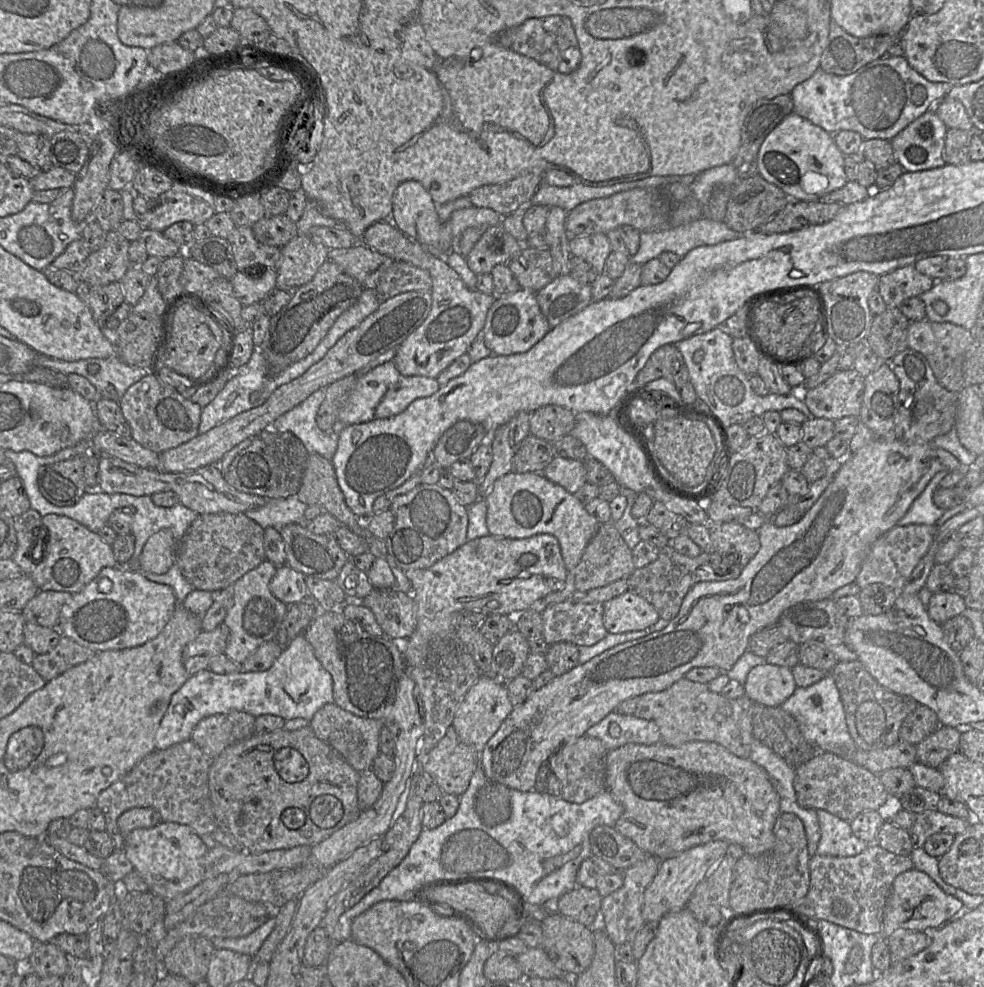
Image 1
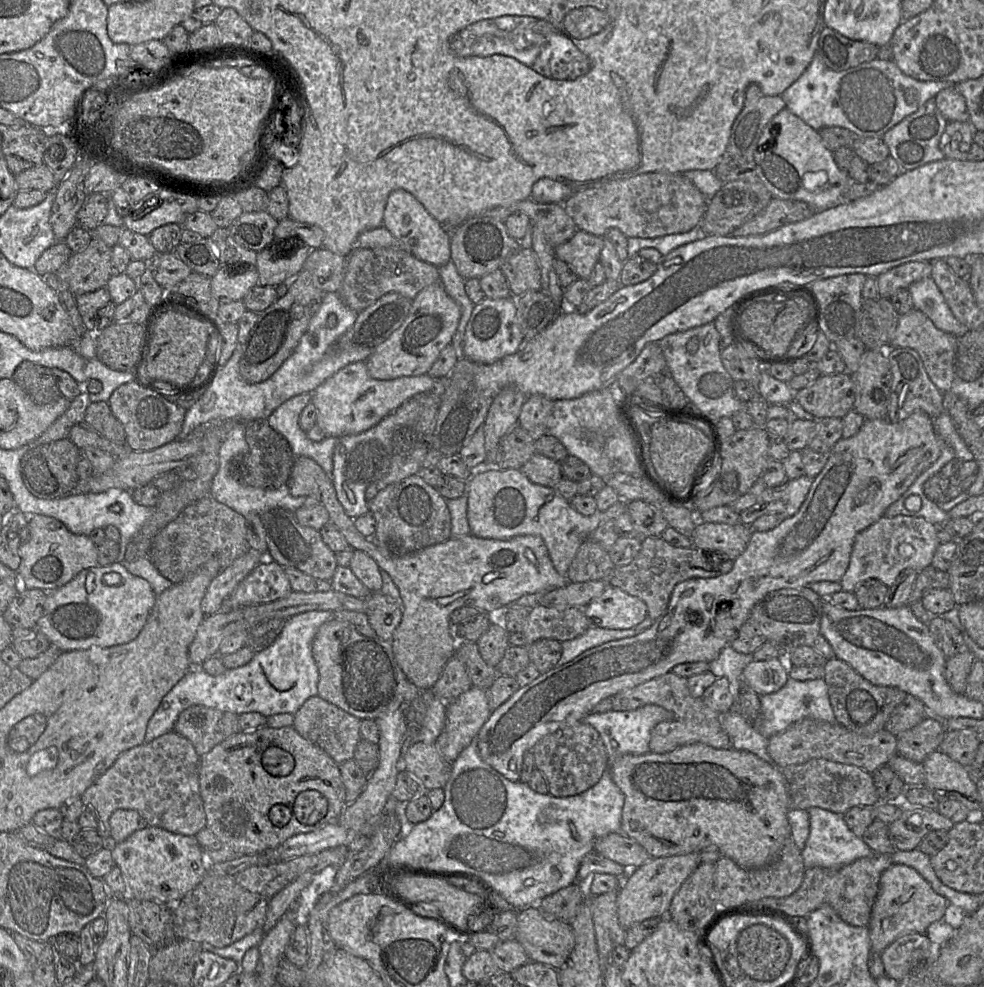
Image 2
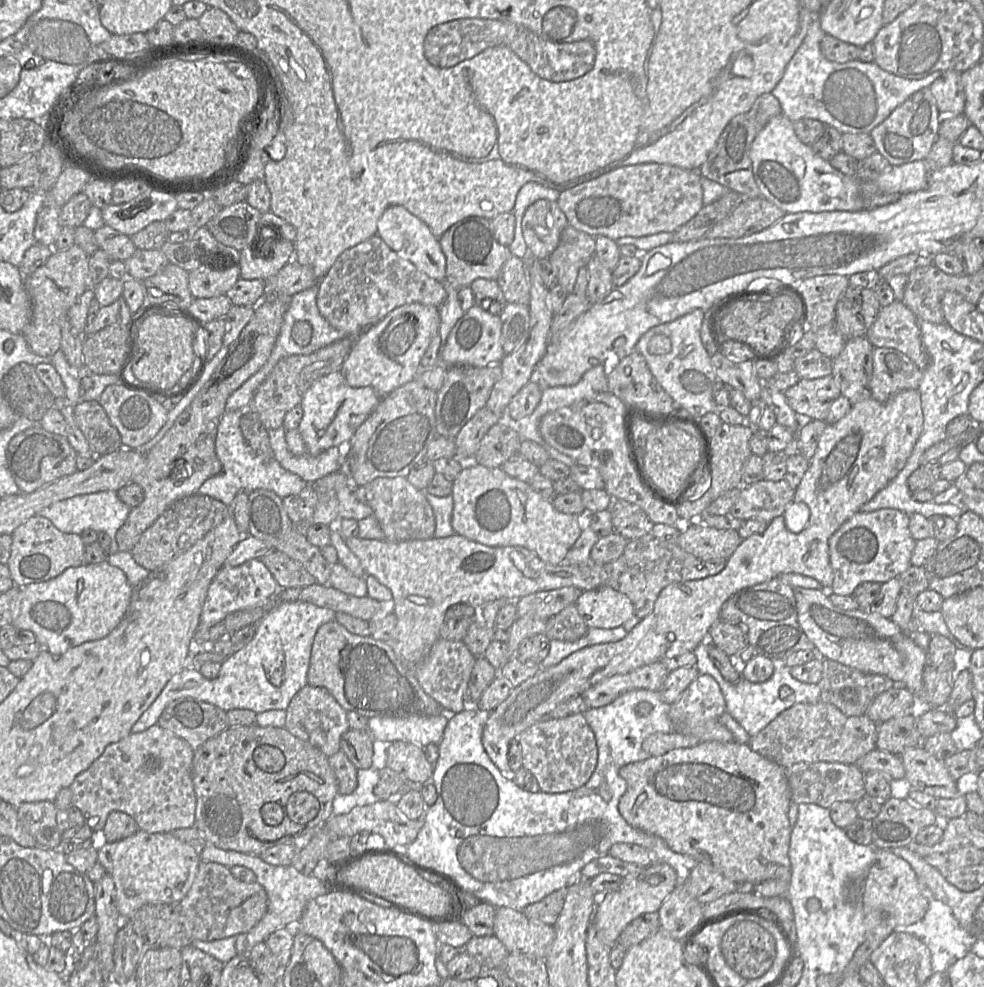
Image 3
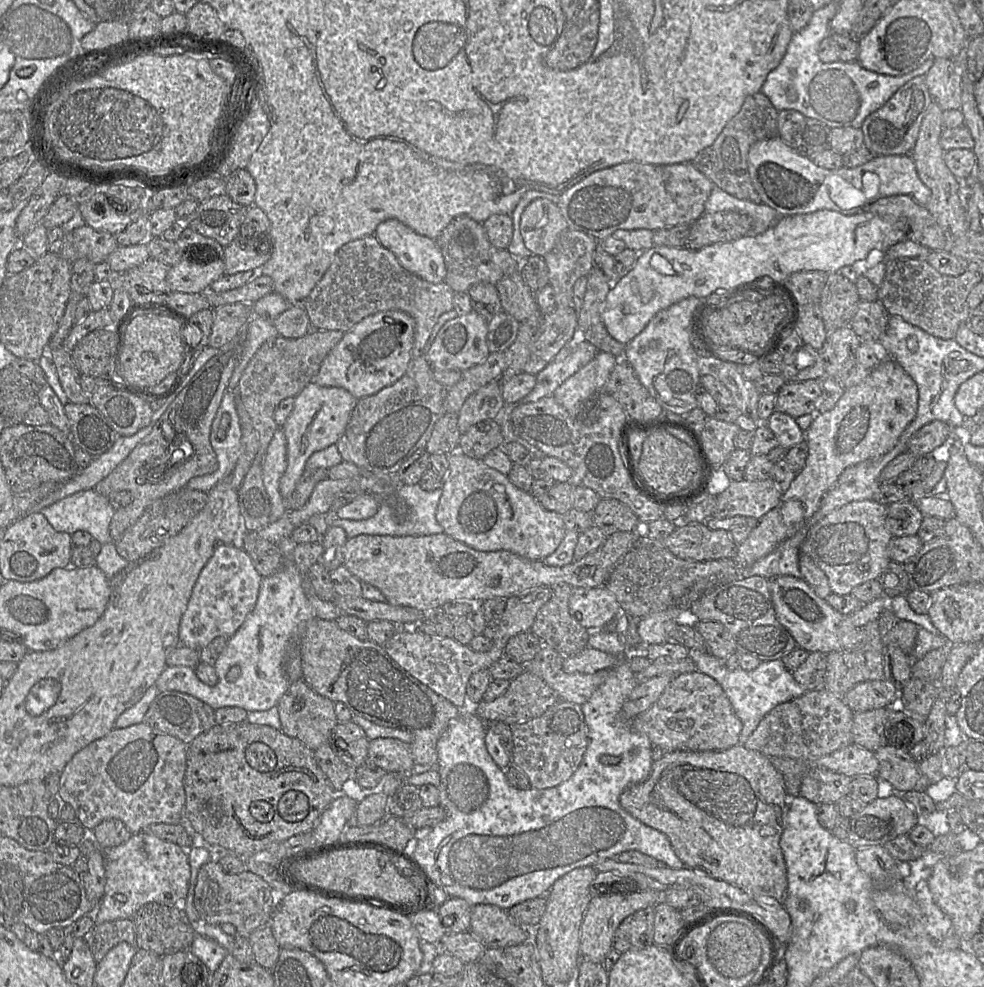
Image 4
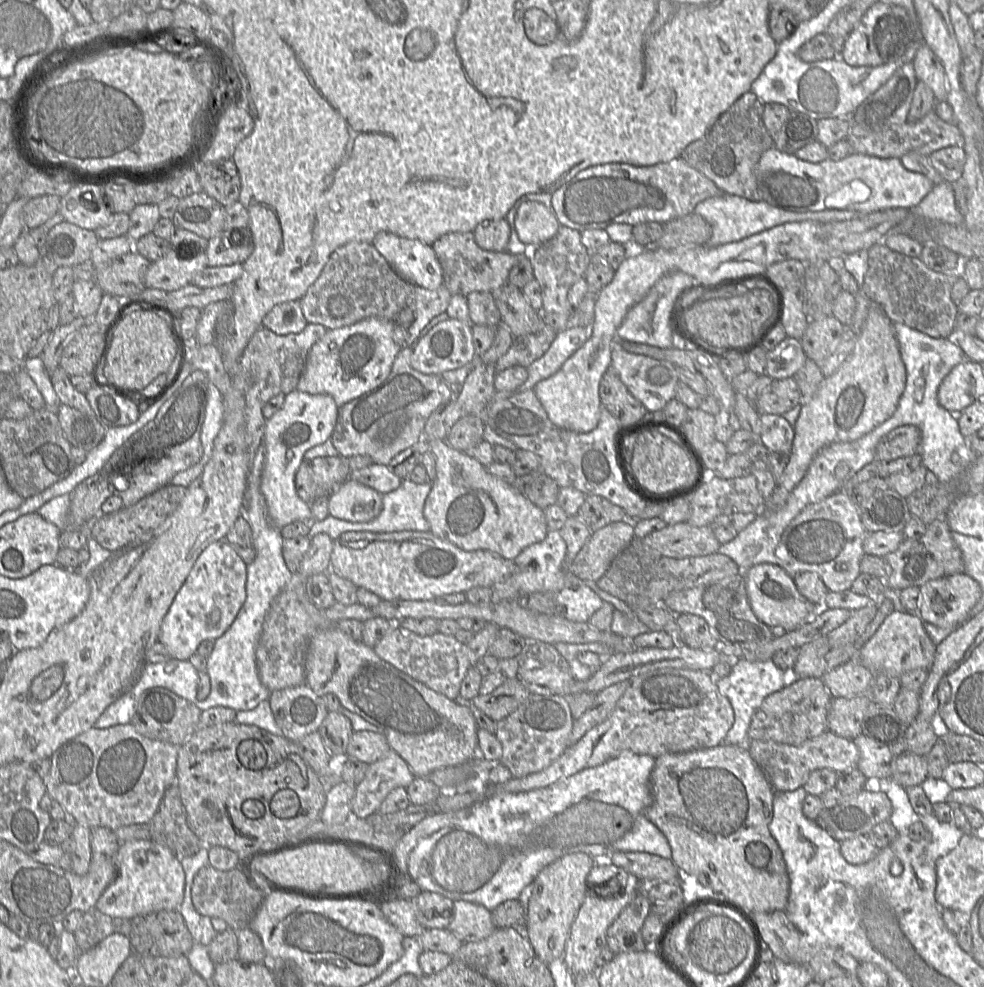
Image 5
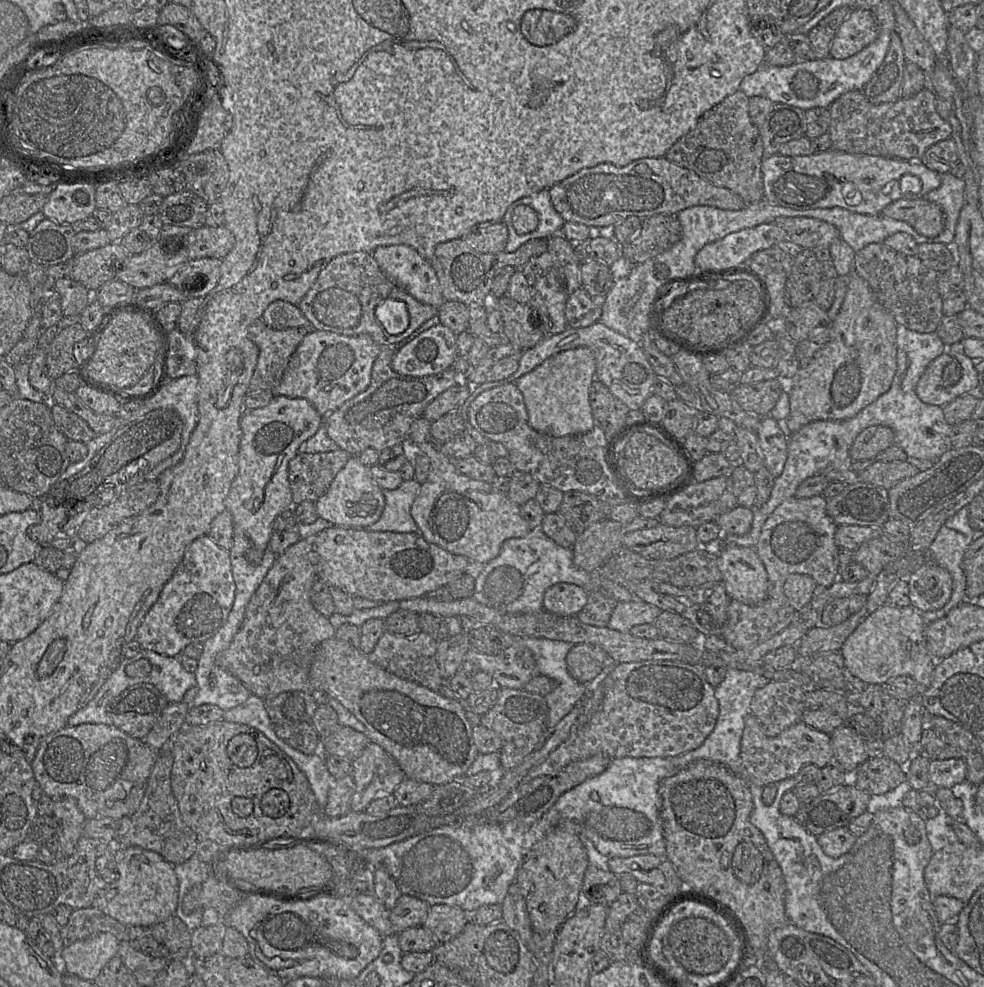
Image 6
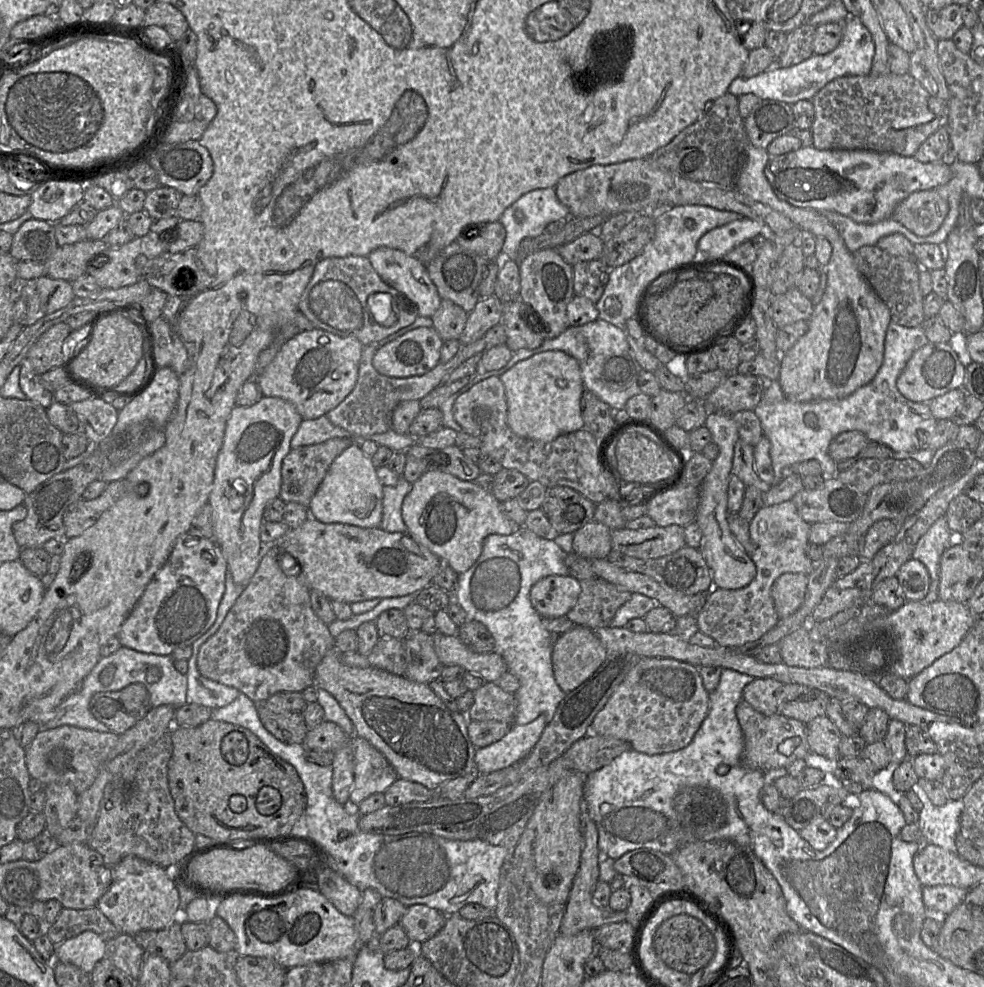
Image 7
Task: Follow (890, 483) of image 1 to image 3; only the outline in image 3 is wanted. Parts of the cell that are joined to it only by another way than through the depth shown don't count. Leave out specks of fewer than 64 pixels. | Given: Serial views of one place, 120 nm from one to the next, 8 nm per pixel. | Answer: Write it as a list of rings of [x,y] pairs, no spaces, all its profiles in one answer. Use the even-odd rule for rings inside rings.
[[[909,389],[909,390],[903,390],[895,395],[893,395],[888,401],[886,402],[879,402],[873,397],[866,398],[864,400],[861,400],[859,402],[856,402],[852,404],[850,411],[839,421],[837,421],[834,424],[828,424],[825,428],[824,432],[822,433],[818,446],[816,448],[816,451],[812,458],[810,459],[809,467],[805,474],[803,475],[800,483],[795,488],[795,494],[793,498],[793,502],[804,502],[808,505],[810,509],[810,517],[809,520],[805,526],[805,528],[799,532],[799,533],[793,533],[789,531],[785,526],[785,521],[783,516],[776,517],[772,519],[767,528],[761,532],[756,533],[748,538],[744,539],[741,544],[736,548],[734,553],[727,559],[726,565],[724,569],[713,576],[708,576],[703,579],[698,580],[688,580],[685,582],[679,582],[672,585],[667,586],[664,588],[658,599],[656,600],[654,604],[654,608],[652,612],[642,618],[640,622],[631,630],[628,632],[627,636],[623,638],[622,640],[614,643],[606,643],[606,644],[597,644],[593,646],[589,646],[586,648],[583,648],[565,659],[563,659],[560,663],[558,663],[555,666],[552,666],[550,668],[540,668],[536,675],[534,675],[532,678],[526,680],[518,687],[512,688],[512,691],[508,695],[508,697],[499,704],[493,711],[489,712],[488,714],[484,715],[484,728],[483,728],[483,734],[482,734],[482,744],[483,747],[488,754],[491,761],[496,765],[496,767],[500,770],[501,773],[507,773],[508,778],[512,779],[512,771],[510,769],[509,763],[508,763],[508,749],[510,742],[519,736],[521,732],[529,728],[530,726],[542,721],[544,717],[546,717],[552,710],[554,710],[559,704],[562,702],[565,702],[569,700],[570,698],[582,696],[582,694],[591,688],[592,686],[596,685],[600,681],[602,681],[605,678],[614,676],[614,675],[621,675],[629,673],[639,667],[655,663],[655,662],[661,662],[664,658],[671,658],[678,655],[682,655],[686,652],[692,652],[699,644],[705,643],[708,640],[708,635],[711,627],[720,620],[720,612],[723,604],[726,602],[726,600],[732,596],[737,591],[744,589],[746,587],[754,586],[756,584],[769,581],[771,579],[777,578],[782,574],[786,573],[799,573],[811,578],[814,578],[820,584],[823,588],[827,589],[827,592],[829,593],[833,580],[834,580],[834,572],[830,564],[830,555],[829,555],[829,539],[830,537],[838,530],[838,528],[847,521],[850,517],[852,517],[855,513],[859,512],[862,508],[862,506],[867,503],[869,500],[871,500],[881,489],[883,489],[892,479],[896,477],[896,475],[903,469],[903,467],[906,465],[909,457],[912,454],[913,448],[922,432],[923,428],[923,412],[922,412],[922,406],[921,406],[921,397],[918,390],[915,389]]]

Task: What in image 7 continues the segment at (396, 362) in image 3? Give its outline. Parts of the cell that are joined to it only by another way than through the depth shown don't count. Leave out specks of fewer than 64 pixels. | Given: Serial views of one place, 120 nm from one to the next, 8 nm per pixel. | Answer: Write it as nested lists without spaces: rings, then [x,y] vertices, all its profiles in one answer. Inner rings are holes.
[[[315,328],[289,339],[273,360],[254,379],[263,396],[280,397],[292,403],[303,420],[326,415],[354,389],[364,345],[355,337],[341,337]]]

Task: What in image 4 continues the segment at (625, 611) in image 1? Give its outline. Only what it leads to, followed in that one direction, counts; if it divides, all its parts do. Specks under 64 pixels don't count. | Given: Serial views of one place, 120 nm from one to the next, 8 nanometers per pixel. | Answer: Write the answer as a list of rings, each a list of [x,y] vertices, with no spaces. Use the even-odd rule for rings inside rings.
[[[604,586],[573,588],[569,598],[570,615],[585,629],[603,629],[622,613],[616,597]]]

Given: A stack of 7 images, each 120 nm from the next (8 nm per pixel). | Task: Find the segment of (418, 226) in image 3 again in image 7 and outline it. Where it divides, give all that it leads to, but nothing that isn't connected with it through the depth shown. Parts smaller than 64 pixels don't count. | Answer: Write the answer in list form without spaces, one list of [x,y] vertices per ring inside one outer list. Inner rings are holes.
[[[388,247],[377,248],[367,257],[379,276],[401,295],[408,298],[407,302],[412,307],[417,307],[418,316],[432,317],[435,314],[441,305],[442,298],[431,280],[425,264],[401,250]]]

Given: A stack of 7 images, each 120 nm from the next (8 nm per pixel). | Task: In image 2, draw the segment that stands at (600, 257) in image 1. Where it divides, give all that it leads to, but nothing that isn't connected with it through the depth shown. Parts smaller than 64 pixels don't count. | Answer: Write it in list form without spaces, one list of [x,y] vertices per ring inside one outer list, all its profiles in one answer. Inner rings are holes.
[[[578,230],[571,239],[555,248],[555,256],[566,262],[578,279],[588,279],[603,246],[601,236]]]

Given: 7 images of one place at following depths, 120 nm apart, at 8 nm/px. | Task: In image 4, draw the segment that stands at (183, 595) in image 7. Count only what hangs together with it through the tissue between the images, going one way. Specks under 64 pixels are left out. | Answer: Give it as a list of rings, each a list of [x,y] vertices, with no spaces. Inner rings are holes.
[[[218,544],[201,570],[179,626],[180,644],[200,650],[215,638],[230,638],[253,610],[262,576],[240,545]]]

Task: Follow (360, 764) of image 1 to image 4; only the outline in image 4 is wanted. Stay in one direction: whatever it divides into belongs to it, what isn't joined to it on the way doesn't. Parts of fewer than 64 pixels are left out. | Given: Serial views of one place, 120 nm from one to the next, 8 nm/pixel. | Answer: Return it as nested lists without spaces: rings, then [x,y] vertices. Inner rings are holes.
[[[303,680],[291,683],[276,707],[279,712],[281,731],[299,740],[313,751],[329,742],[330,734],[338,724],[334,702],[319,695]]]

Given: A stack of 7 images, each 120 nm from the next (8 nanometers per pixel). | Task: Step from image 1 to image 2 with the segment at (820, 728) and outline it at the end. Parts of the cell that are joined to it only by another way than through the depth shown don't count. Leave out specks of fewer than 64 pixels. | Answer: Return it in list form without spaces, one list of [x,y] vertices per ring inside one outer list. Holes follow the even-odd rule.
[[[789,677],[780,690],[771,694],[761,695],[759,699],[761,701],[761,712],[757,719],[752,722],[752,726],[765,738],[770,738],[786,730],[789,726],[804,718],[837,723],[824,679],[797,681]]]

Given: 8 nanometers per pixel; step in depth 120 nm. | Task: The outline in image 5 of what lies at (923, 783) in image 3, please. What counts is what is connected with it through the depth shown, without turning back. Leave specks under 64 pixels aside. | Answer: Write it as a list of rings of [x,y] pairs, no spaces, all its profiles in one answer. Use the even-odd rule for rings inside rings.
[[[863,734],[852,741],[859,750],[857,770],[866,778],[890,779],[894,758],[890,748]]]

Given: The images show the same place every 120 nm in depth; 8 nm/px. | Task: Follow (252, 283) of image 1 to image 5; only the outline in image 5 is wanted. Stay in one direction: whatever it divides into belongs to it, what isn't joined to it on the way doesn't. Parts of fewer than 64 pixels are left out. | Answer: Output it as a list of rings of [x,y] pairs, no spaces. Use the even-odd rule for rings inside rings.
[[[172,247],[162,258],[150,262],[144,277],[145,285],[166,292],[178,290],[190,284],[193,276],[207,266],[206,250],[187,250],[180,255]]]

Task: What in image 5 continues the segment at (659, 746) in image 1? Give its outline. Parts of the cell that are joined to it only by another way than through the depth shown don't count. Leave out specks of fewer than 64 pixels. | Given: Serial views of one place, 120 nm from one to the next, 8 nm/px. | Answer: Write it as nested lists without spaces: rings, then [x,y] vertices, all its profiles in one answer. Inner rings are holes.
[[[721,744],[713,748],[661,755],[655,758],[655,765],[650,774],[649,783],[653,802],[646,809],[645,815],[668,841],[672,852],[671,860],[680,872],[694,876],[702,886],[710,887],[715,895],[736,903],[755,921],[756,913],[786,910],[789,898],[788,872],[782,851],[769,830],[769,824],[773,817],[775,791],[761,769],[753,761],[745,746]]]

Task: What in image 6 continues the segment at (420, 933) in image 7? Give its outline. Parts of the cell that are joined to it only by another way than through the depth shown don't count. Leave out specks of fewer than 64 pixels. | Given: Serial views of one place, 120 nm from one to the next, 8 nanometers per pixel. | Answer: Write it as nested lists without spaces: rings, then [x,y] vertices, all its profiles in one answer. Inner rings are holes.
[[[436,904],[430,907],[422,926],[443,943],[457,936],[469,922],[470,914],[460,907]]]

